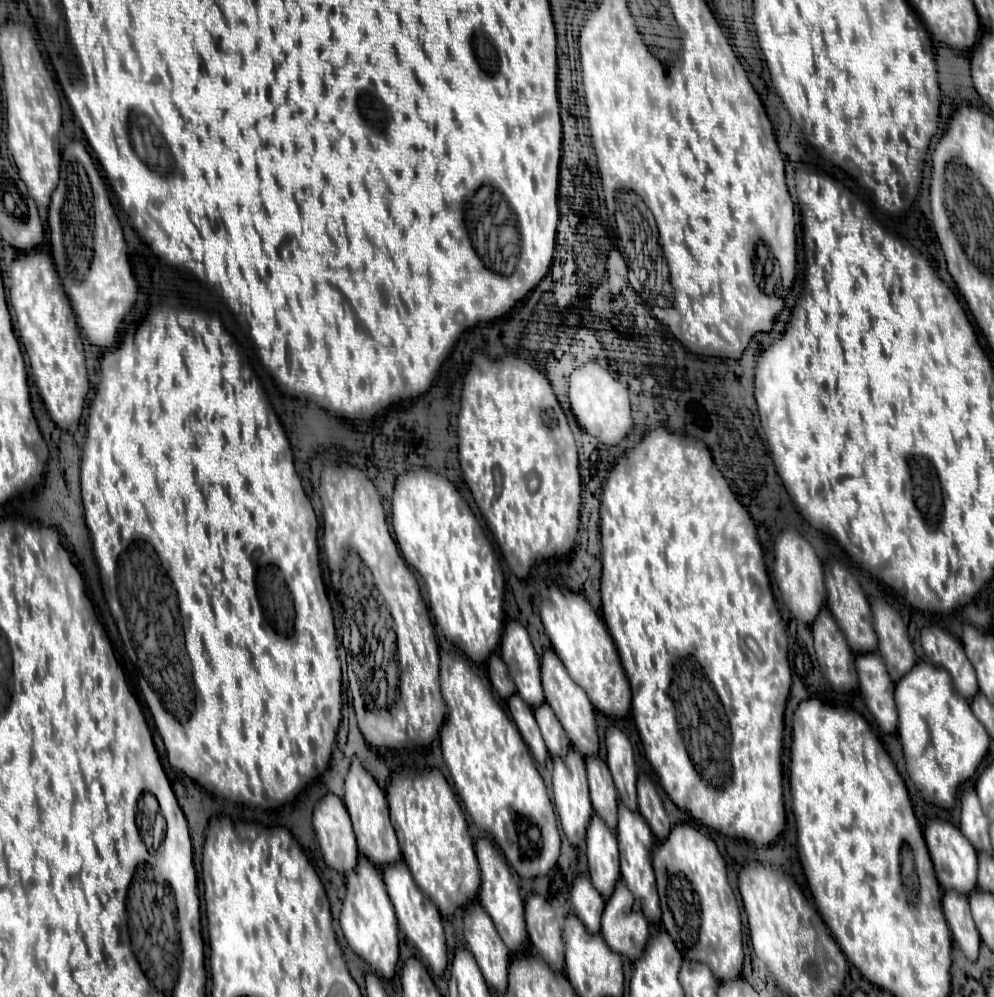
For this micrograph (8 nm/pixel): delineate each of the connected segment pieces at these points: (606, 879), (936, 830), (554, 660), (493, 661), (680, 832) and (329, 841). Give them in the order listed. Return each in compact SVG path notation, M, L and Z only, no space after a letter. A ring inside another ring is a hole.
M594 815L586 835L588 869L596 889L608 899L616 881L620 879L620 857L618 857L618 837L604 823L602 817Z
M930 819L924 829L924 839L942 889L960 889L960 893L970 893L972 889L976 889L976 849L958 827L944 819Z
M546 647L542 651L542 687L544 687L544 695L546 695L546 703L554 709L556 717L560 719L570 743L582 753L582 755L596 755L598 753L598 735L596 735L596 723L594 723L594 705L590 703L588 695L584 693L584 689L580 689L580 685L574 683L574 679L568 675L564 663L560 661L560 657L556 655L556 651L552 651L550 647Z
M494 653L490 659L488 659L488 677L490 677L490 683L492 687L496 689L496 693L502 697L502 699L508 699L512 693L516 693L516 685L502 661L502 657L498 653Z
M678 823L664 841L654 845L652 865L658 883L662 925L676 941L682 957L706 963L720 981L740 977L744 961L742 915L716 843L688 823Z
M334 793L324 795L314 807L312 825L326 865L340 873L352 871L358 859L358 845L344 801Z

